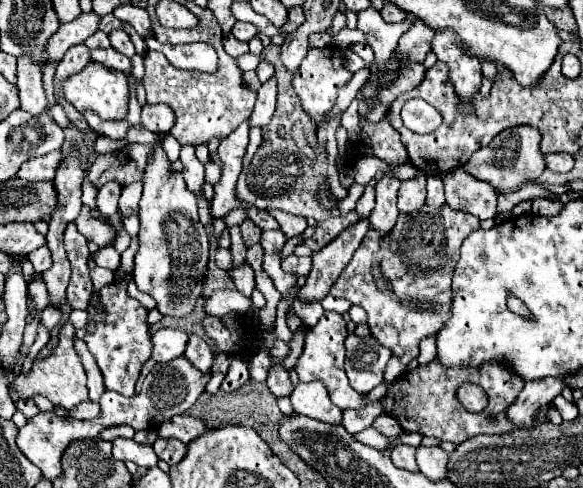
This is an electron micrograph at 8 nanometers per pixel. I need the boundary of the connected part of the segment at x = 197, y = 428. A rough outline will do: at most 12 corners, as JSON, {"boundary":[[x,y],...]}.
{"boundary":[[177,415],[157,427],[159,437],[183,443],[209,431],[201,419]]}

